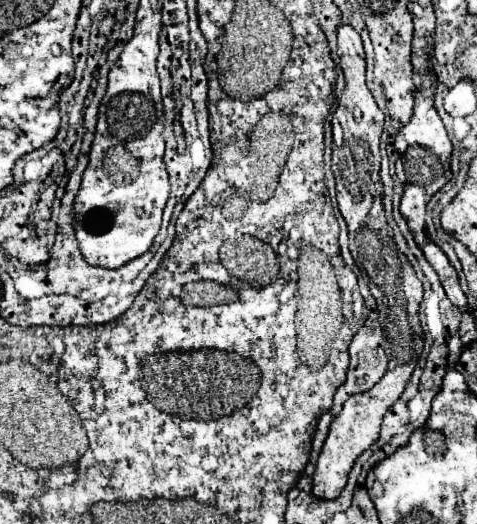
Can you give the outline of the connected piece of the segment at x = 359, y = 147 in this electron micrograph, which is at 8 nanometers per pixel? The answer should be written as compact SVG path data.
M348 24L338 26L338 56L346 76L346 90L332 118L332 172L336 176L338 210L342 212L350 232L350 252L360 270L364 272L372 296L376 298L382 330L386 340L390 342L390 362L382 380L368 392L350 396L344 402L342 414L330 426L330 434L324 442L314 472L314 492L316 496L326 500L336 498L342 492L348 480L348 472L352 470L356 458L380 438L382 418L386 410L404 392L424 346L424 332L418 320L418 308L422 302L422 282L416 278L410 260L396 248L396 244L386 234L378 152L380 134L384 126L380 124L380 116L384 114L366 86L366 60L360 34Z

